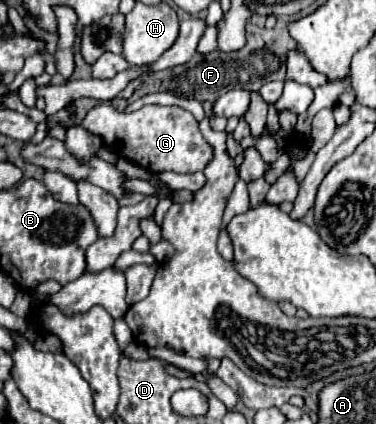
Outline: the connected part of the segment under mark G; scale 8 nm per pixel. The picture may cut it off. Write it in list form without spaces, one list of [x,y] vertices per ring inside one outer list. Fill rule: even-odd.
[[[100,104],[92,108],[84,120],[78,124],[90,134],[96,134],[108,150],[120,154],[122,158],[142,166],[148,172],[198,172],[204,170],[212,158],[212,148],[198,130],[196,118],[180,106],[142,106],[136,112],[120,112],[110,104]]]

